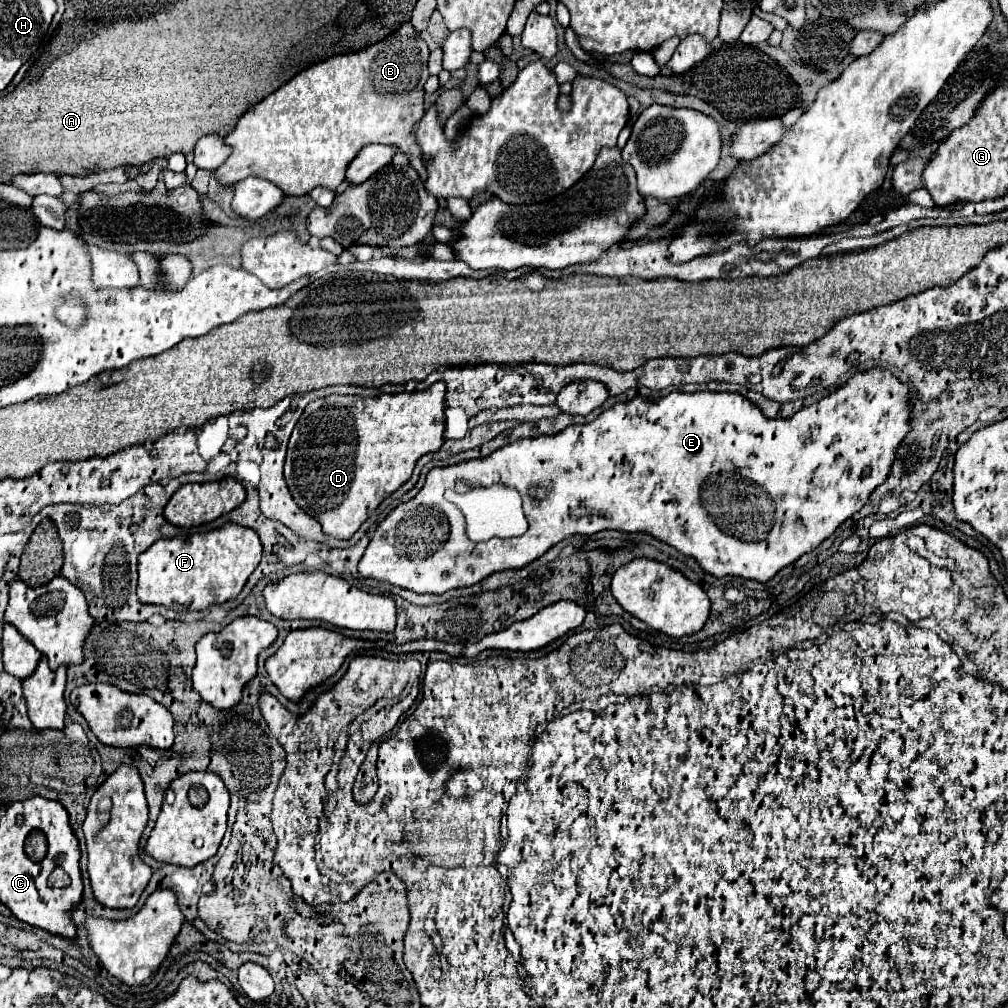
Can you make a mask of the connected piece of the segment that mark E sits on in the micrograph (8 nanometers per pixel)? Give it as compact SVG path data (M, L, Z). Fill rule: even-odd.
M873 367L869 371L857 371L843 387L829 393L821 401L817 401L809 407L803 407L801 411L797 411L789 419L767 419L759 411L759 407L755 407L747 397L743 397L739 393L711 393L711 391L679 393L679 391L675 391L675 393L669 393L669 395L661 397L659 401L651 401L651 399L645 399L645 397L635 397L627 403L613 405L611 409L603 411L591 423L569 425L567 429L563 429L557 435L551 435L551 437L541 435L541 437L535 437L535 439L515 441L511 445L505 445L505 447L493 451L491 455L487 455L483 459L463 461L463 463L457 463L457 465L431 469L427 473L427 481L425 481L423 489L417 493L417 497L411 499L409 503L403 503L397 509L393 509L383 519L383 523L379 523L373 539L369 541L369 547L363 555L363 559L359 561L359 573L363 577L373 577L373 579L379 579L379 581L387 581L391 585L397 585L397 587L403 587L403 589L409 589L409 591L415 591L415 593L437 593L439 595L439 593L445 593L449 589L475 585L475 583L483 581L485 577L489 577L491 573L497 573L497 571L521 569L521 567L529 565L531 561L539 559L547 549L551 549L553 545L557 545L565 537L593 535L593 533L603 531L603 529L617 529L617 531L625 531L625 533L635 533L635 531L649 533L655 539L665 541L667 545L675 547L683 555L693 557L707 573L711 573L715 577L739 575L743 579L755 579L755 581L767 583L777 571L795 563L803 553L809 553L815 547L819 547L843 521L853 517L865 505L869 495L887 479L887 475L891 471L891 465L893 465L893 459L897 455L897 447L901 445L901 441L909 433L909 427L911 427L909 389L907 389L905 383L901 383L897 377L893 377L891 371L881 369L881 367ZM493 483L511 485L521 493L525 517L529 521L529 529L521 537L509 537L509 539L493 537L489 541L471 543L471 539L465 533L463 515L455 515L453 505L443 497L443 493L447 489L469 491L473 487L489 487Z

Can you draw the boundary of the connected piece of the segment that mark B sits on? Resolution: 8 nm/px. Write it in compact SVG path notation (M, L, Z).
M405 23L401 29L391 33L387 39L349 55L329 57L321 63L295 75L289 83L267 95L261 103L253 105L239 121L237 127L225 137L225 145L233 149L229 159L213 173L221 185L235 185L237 181L255 175L281 187L285 195L307 195L315 187L335 189L345 179L345 171L355 155L371 143L391 143L401 147L410 160L410 165L422 182L427 178L417 139L411 137L415 123L421 121L425 107L423 85L427 73L429 49L419 33Z

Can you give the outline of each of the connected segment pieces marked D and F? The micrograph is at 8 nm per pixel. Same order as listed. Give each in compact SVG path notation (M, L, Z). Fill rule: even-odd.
M437 381L429 389L411 393L393 393L379 397L329 395L311 401L297 421L285 461L285 479L297 505L313 515L331 537L351 539L383 499L409 481L415 463L425 453L439 451L445 433L445 383Z
M235 523L189 537L159 539L139 555L137 597L141 603L163 605L173 611L203 611L209 605L221 605L241 593L261 561L261 551L257 533Z

